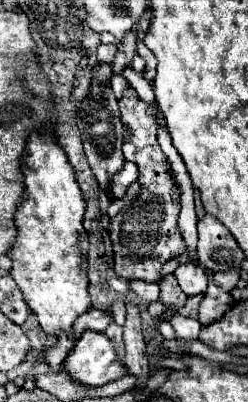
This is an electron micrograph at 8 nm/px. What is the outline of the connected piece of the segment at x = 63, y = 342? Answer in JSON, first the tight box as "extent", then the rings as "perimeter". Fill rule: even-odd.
{"extent":[44,336,72,372],"perimeter":[[[60,336],[56,348],[46,350],[44,358],[46,358],[48,364],[54,368],[54,372],[58,372],[58,370],[62,368],[62,360],[68,356],[68,350],[70,350],[70,348],[72,348],[72,340],[68,340],[66,336]]]}

